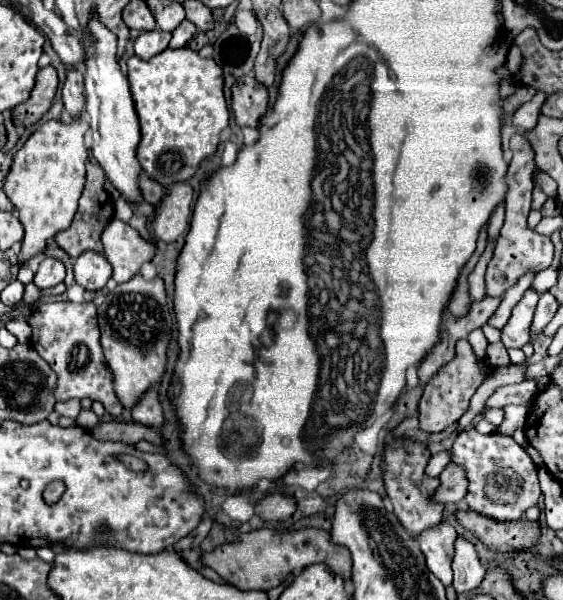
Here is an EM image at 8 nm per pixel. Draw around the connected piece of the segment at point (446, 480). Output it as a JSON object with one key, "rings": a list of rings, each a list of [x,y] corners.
{"rings":[[[450,463],[442,475],[440,475],[440,487],[436,489],[436,503],[460,503],[466,497],[466,475],[462,475],[462,469],[458,465]]]}

